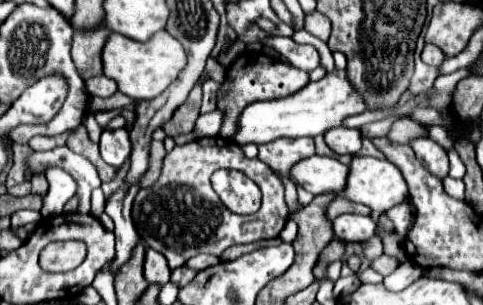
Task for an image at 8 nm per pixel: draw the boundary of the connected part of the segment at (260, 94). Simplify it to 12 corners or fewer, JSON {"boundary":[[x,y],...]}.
{"boundary":[[241,52],[217,92],[219,136],[239,112],[309,84],[309,74],[263,52]]}

